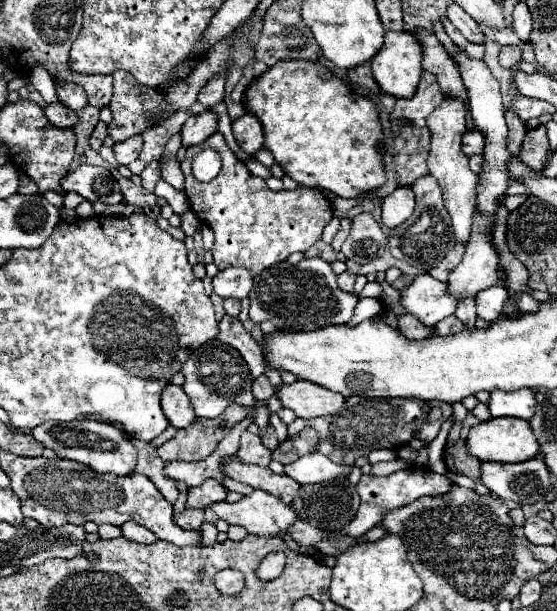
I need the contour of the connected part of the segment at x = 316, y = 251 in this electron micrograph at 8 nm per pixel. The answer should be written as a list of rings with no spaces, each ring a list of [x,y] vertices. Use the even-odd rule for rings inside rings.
[[[318,241],[316,245],[312,245],[312,247],[304,253],[304,257],[320,257],[320,259],[324,259],[324,261],[328,261],[328,263],[346,261],[346,257],[342,257],[342,253],[334,251],[334,249],[332,249],[330,245],[326,245],[324,241]]]

